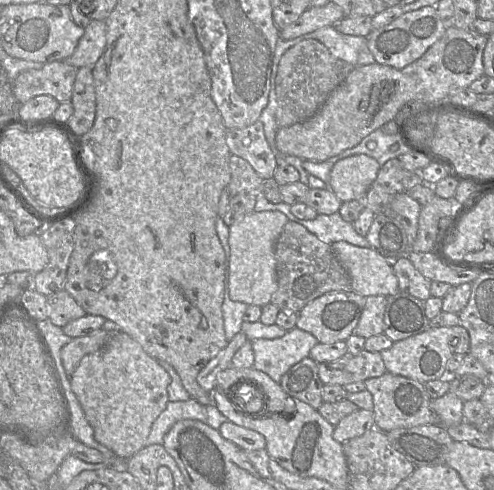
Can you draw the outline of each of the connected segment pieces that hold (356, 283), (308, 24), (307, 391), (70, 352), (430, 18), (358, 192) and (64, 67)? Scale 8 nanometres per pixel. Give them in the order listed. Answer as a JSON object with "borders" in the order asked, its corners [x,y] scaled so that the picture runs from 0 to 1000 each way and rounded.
{"borders":[[[[698,492],[670,498],[670,508],[704,559],[719,598],[747,606],[794,604],[810,596],[794,543],[761,510]]],[[[676,4],[656,12],[628,12],[599,45],[567,61],[567,78],[587,82],[658,53],[674,53],[696,35],[692,18]]],[[[628,727],[593,745],[569,769],[565,784],[581,804],[640,837],[656,820],[656,782],[646,771],[642,741]]],[[[200,671],[176,686],[146,690],[144,698],[126,710],[123,735],[140,771],[156,753],[166,731],[209,710],[223,684],[223,678]]],[[[862,12],[820,24],[785,51],[753,61],[741,76],[741,88],[763,129],[812,141],[850,118],[903,61],[883,14]]],[[[737,314],[692,322],[670,345],[664,382],[692,414],[733,406],[767,345],[767,333]]],[[[132,124],[89,129],[81,141],[63,141],[40,149],[24,169],[24,190],[38,214],[51,212],[61,202],[85,194],[103,196],[119,210],[144,208],[156,143],[158,139]]]]}

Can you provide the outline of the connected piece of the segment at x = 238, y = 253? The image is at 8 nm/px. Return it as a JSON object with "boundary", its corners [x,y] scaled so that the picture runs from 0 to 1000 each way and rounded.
{"boundary":[[[512,431],[464,461],[462,598],[472,614],[532,624],[561,592],[557,496],[583,445],[567,431]]]}

